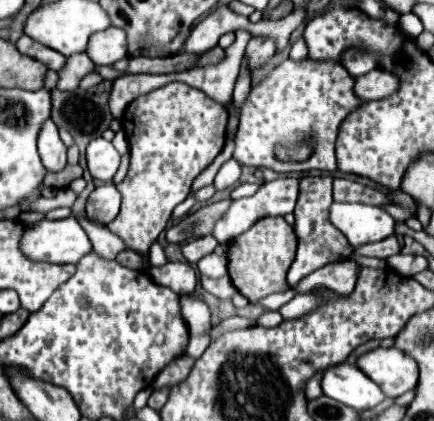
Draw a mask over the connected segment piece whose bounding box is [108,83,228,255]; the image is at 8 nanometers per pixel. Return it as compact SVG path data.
M168 83L146 95L134 99L122 117L122 127L130 145L130 171L126 179L118 185L122 193L122 209L118 217L108 223L108 229L118 235L128 249L146 255L158 235L164 231L172 209L182 203L192 189L192 181L216 159L224 147L226 139L228 111L222 103L208 97L204 91L190 87L186 83Z

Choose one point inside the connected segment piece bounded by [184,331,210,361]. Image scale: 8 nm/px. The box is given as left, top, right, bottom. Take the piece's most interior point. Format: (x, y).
(197, 345)

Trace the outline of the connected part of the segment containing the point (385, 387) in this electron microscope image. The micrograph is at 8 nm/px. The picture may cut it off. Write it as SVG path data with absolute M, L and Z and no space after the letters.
M388 347L388 349L374 349L360 357L356 363L380 389L390 397L396 399L406 391L412 391L418 383L418 367L416 361L402 351Z

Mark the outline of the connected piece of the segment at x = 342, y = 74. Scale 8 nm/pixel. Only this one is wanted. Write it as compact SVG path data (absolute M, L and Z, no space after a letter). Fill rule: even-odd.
M284 59L278 67L274 67L258 85L252 85L242 109L240 109L240 127L236 133L236 147L234 147L234 159L242 165L248 167L266 167L278 173L290 173L290 171L312 171L312 169L320 169L320 171L336 171L338 169L338 161L336 161L336 153L334 153L334 143L338 137L338 129L342 125L342 121L356 111L358 107L362 107L366 101L360 99L354 93L354 77L348 75L348 71L344 71L344 67L332 59L326 61L316 61L316 59L302 59L302 61L294 61L294 59ZM306 137L314 137L316 139L316 151L308 161L302 163L280 163L274 157L274 147L278 143L282 145L294 145Z

